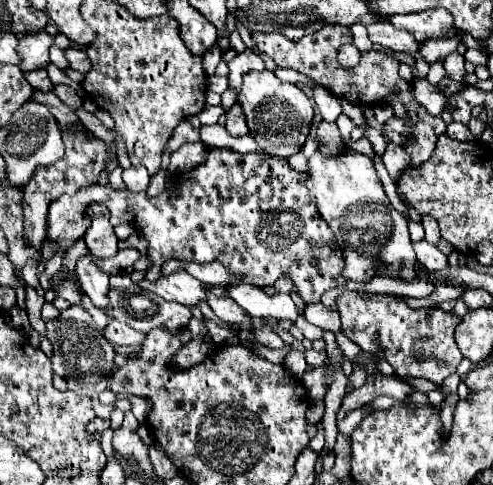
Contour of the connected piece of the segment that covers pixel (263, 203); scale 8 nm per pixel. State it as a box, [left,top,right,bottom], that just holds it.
[46,148,344,304]

